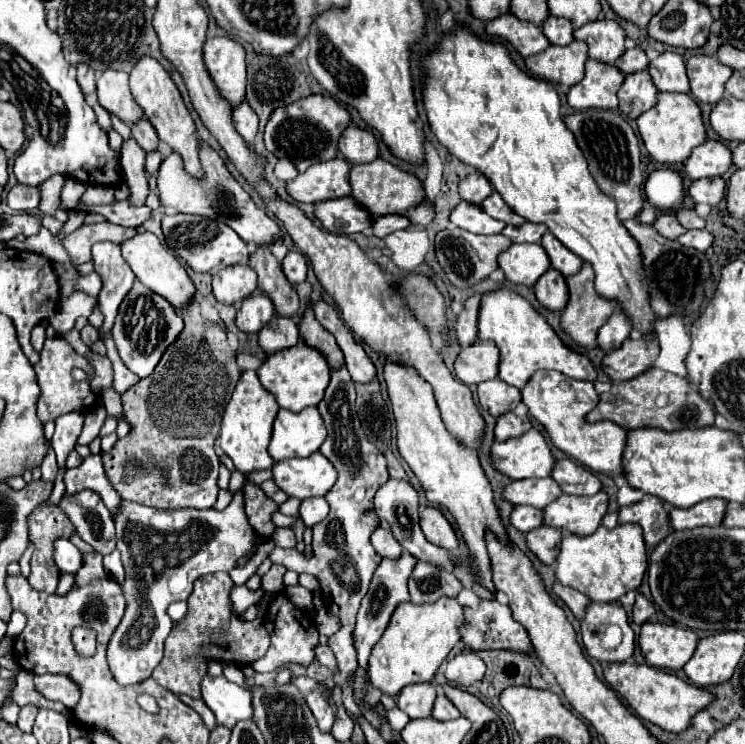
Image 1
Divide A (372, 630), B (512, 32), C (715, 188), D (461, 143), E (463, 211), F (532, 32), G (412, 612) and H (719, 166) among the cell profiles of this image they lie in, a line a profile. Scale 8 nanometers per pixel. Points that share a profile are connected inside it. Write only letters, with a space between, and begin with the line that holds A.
A
B F
C
D
E
G
H

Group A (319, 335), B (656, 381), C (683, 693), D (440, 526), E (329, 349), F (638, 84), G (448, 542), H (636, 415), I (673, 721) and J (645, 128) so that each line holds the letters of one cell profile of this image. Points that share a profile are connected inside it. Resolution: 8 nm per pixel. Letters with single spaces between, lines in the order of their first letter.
A E
B H
C I
D G
F
J

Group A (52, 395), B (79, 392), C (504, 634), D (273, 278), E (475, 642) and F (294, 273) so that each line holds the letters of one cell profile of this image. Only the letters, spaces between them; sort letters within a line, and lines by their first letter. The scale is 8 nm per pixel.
A B
C E
D
F

